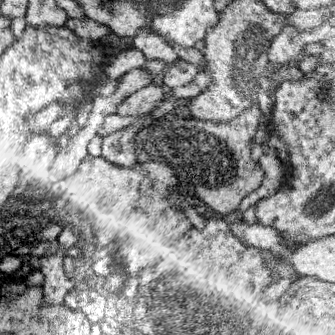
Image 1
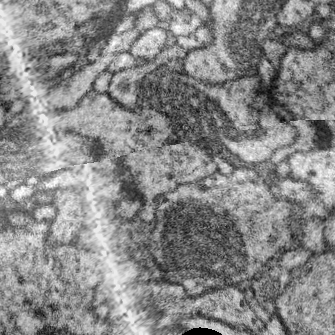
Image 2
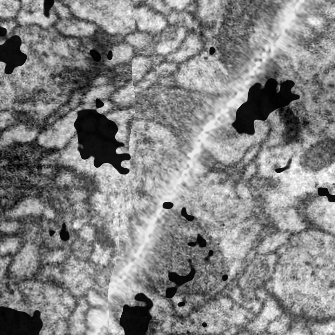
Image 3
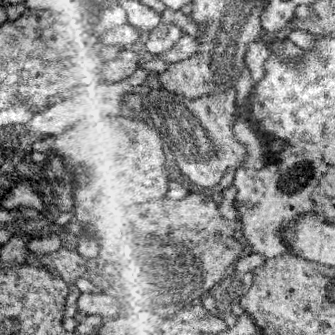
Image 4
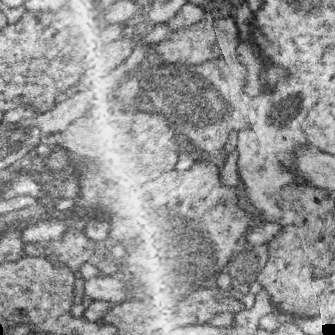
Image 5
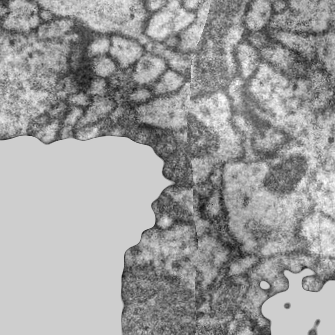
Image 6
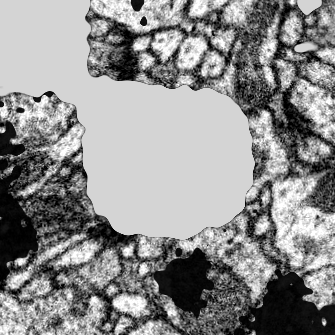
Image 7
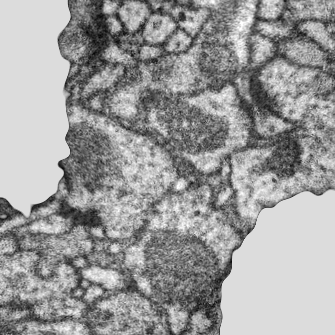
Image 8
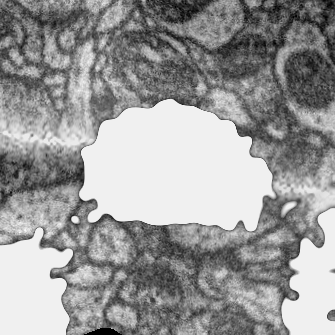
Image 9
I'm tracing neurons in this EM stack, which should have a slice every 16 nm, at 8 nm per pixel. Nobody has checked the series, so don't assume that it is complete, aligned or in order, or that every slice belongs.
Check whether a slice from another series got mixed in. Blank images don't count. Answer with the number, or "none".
9

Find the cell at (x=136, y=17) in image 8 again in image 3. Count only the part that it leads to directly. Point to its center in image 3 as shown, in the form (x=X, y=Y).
(x=147, y=23)

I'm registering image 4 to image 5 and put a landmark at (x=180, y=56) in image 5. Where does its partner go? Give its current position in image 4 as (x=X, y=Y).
(x=176, y=89)

